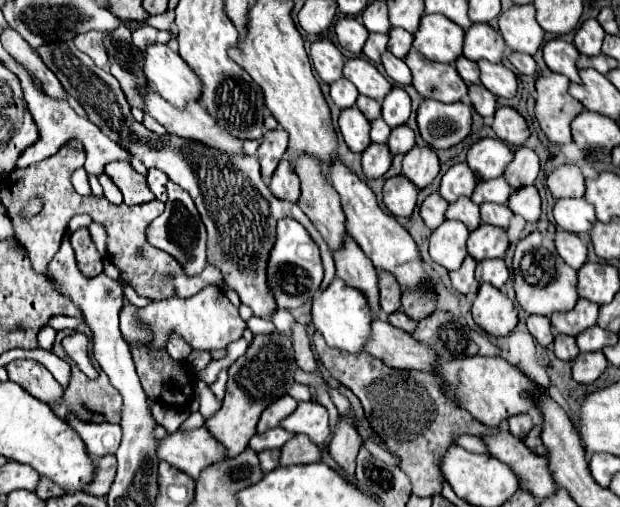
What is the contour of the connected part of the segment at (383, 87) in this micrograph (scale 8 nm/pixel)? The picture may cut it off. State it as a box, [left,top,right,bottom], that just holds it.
[344,58,392,102]

